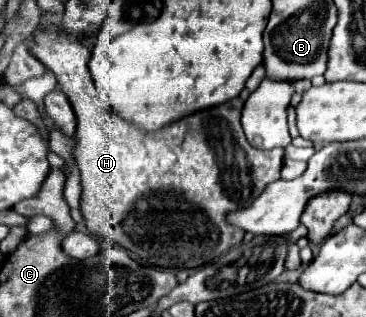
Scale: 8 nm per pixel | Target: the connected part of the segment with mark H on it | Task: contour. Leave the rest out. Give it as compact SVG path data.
M57 27L41 31L33 37L33 55L55 73L61 91L69 97L77 115L77 149L75 159L81 171L81 213L85 217L87 231L107 241L109 245L121 245L137 257L145 259L153 267L169 269L195 269L211 263L231 247L239 245L245 237L243 231L227 223L231 211L249 207L251 201L261 195L267 183L279 179L283 167L283 149L261 151L245 141L239 115L243 101L239 97L193 113L177 123L163 127L157 133L143 133L115 115L113 109L101 109L99 93L89 73L89 39L77 39L59 33Z

